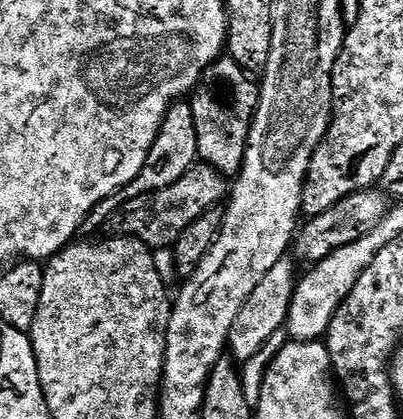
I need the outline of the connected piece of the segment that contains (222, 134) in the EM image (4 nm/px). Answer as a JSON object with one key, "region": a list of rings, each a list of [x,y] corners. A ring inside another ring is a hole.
{"region":[[[226,55],[206,69],[206,73],[193,94],[198,155],[217,173],[237,175],[242,172],[252,123],[258,110],[260,85],[257,80],[254,80],[255,78],[247,73],[244,67],[240,67]]]}

